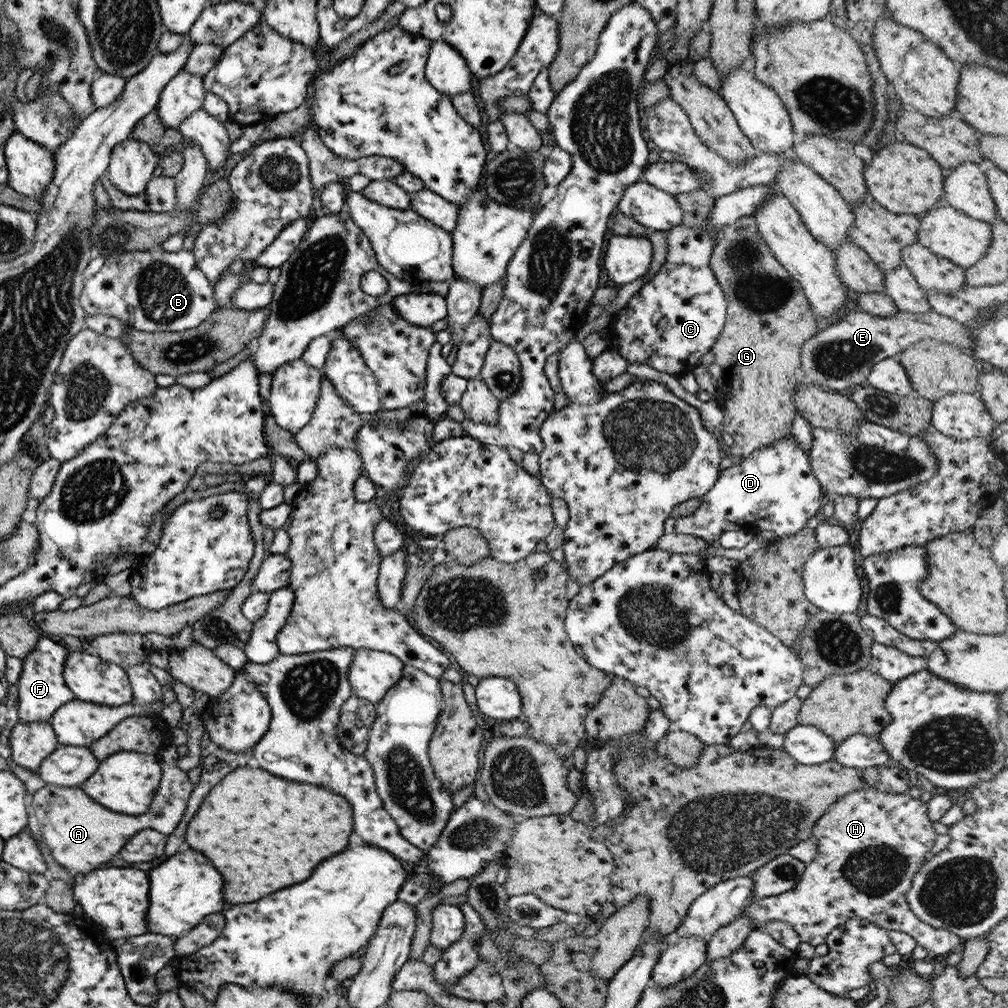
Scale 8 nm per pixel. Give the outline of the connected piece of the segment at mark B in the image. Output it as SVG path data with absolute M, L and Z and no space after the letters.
M192 250L128 251L105 259L94 276L84 280L79 298L88 315L108 315L136 330L182 332L200 326L216 312L214 285L196 264Z

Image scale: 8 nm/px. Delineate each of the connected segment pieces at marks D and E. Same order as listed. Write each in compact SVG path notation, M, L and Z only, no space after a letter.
M787 436L750 453L740 464L720 471L718 480L694 514L684 518L670 516L664 522L664 533L692 534L716 545L722 534L736 530L754 536L770 530L778 539L788 538L800 532L816 515L825 495L812 471L808 451L794 440L794 436Z
M860 309L850 310L846 313L846 316L838 322L829 325L820 332L816 332L810 340L806 340L802 344L801 354L801 368L806 373L806 380L819 385L823 389L839 391L841 393L848 393L853 388L867 383L867 377L870 370L882 360L888 358L898 358L898 355L910 348L910 346L916 344L918 340L940 340L942 342L954 344L962 348L964 351L972 348L972 335L968 331L968 327L960 324L957 320L948 318L938 312L932 310L926 312L926 314L906 314L898 310L894 316L888 316L888 318L880 318L880 316L874 316L868 314Z

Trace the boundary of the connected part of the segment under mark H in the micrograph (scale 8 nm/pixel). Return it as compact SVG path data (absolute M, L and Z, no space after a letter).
M862 787L846 793L832 804L814 825L812 839L817 844L817 854L814 860L807 864L796 887L778 896L766 896L762 899L754 897L750 906L744 909L744 914L755 922L754 929L765 928L766 922L788 922L800 935L801 942L815 947L824 944L828 934L839 924L846 923L850 918L862 918L886 930L910 934L932 957L949 955L962 949L965 940L949 930L935 928L922 922L909 908L907 894L912 887L914 876L925 864L926 855L934 847L938 835L928 814L927 803L912 798L908 792L890 793L882 787Z

